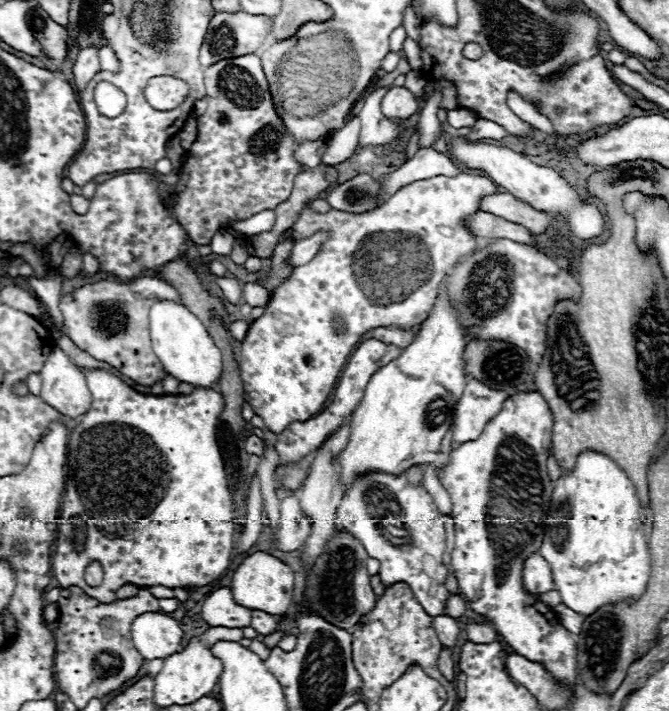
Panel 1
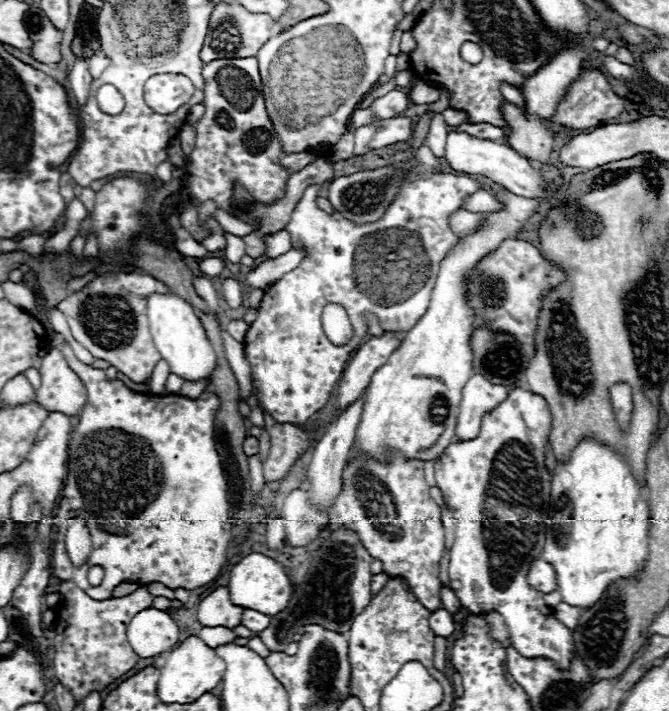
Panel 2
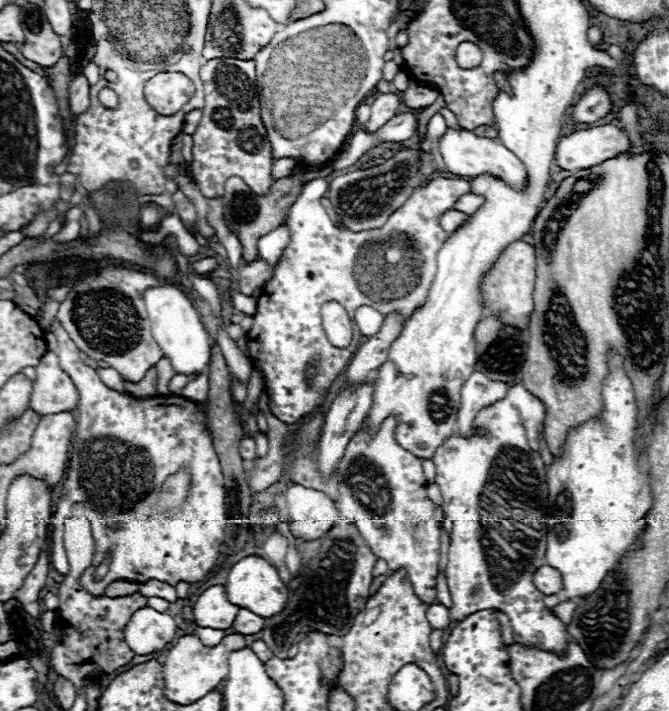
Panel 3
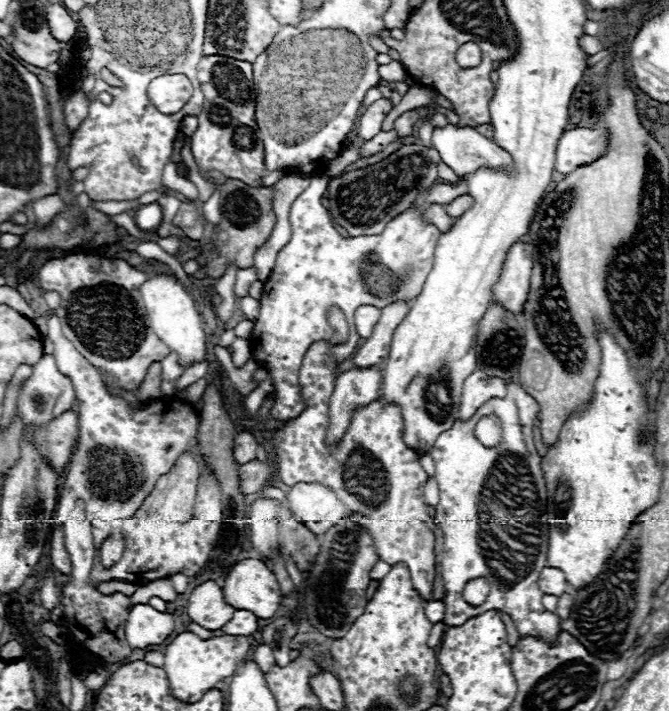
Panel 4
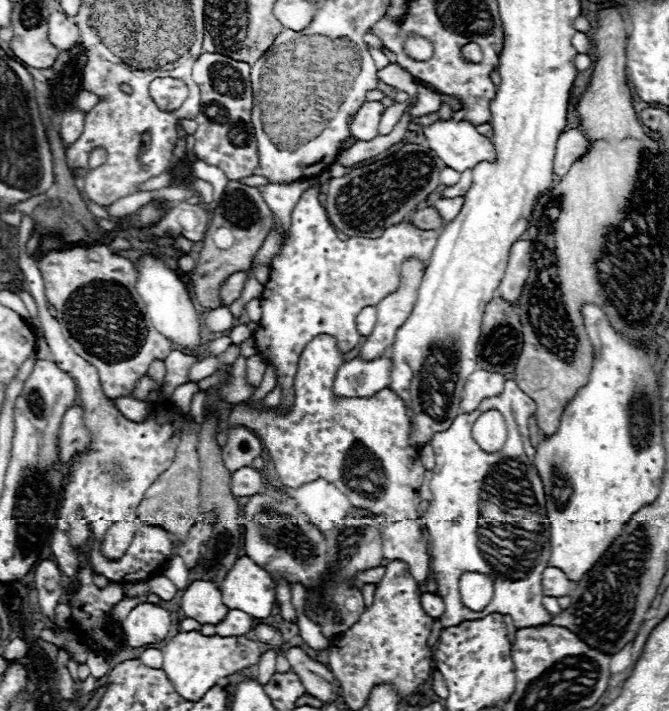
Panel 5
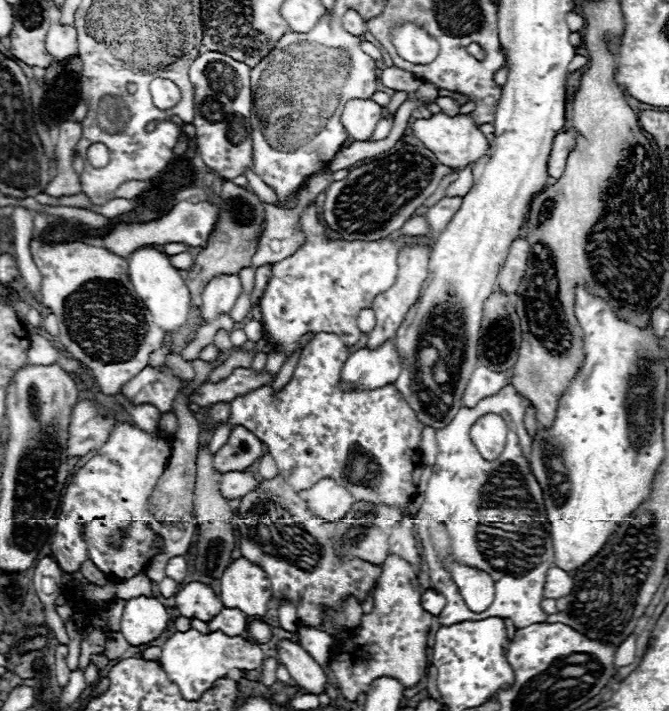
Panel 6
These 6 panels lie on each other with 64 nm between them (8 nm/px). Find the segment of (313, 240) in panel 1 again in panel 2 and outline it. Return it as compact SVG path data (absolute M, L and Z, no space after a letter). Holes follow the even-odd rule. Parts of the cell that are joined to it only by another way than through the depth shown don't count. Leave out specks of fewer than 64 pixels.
M294 248L290 250L288 254L276 258L276 260L266 260L266 262L260 262L246 278L244 284L250 284L254 288L268 288L270 282L278 280L280 276L284 276L286 272L294 270L306 256L306 250L302 248Z

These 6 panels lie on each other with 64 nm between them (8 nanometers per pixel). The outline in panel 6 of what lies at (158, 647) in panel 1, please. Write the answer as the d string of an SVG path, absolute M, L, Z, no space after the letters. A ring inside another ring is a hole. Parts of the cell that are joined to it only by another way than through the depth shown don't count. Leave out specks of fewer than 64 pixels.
M140 596L126 602L120 632L130 646L148 644L168 628L170 616L156 598Z

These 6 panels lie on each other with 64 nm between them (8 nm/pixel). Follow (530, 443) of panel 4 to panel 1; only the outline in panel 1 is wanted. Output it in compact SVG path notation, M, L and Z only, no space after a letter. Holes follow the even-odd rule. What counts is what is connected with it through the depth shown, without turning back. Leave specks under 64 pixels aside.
M540 392L514 394L480 438L452 450L450 466L438 478L452 498L456 526L452 574L458 578L466 602L474 612L486 616L520 656L540 662L556 680L574 684L574 634L558 622L550 606L530 596L522 586L524 558L540 550L544 538L540 520L548 512L554 492L554 482L546 470L552 424L552 412Z

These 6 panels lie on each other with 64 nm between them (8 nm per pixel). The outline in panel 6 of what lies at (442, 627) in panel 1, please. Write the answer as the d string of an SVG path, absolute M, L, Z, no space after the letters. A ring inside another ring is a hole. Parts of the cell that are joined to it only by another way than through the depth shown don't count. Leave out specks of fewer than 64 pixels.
M426 590L420 600L422 600L422 608L426 612L430 612L432 616L438 616L442 612L442 608L444 608L444 598L436 590Z

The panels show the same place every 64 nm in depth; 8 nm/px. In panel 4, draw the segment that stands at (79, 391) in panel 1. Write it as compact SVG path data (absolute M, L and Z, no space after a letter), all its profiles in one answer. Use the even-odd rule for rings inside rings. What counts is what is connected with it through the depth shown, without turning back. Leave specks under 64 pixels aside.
M44 354L40 362L34 366L32 376L24 384L24 392L18 398L18 410L22 414L24 424L40 426L42 422L50 422L50 418L56 418L58 414L70 410L74 406L74 400L76 400L76 392L74 392L72 380L62 372L58 372L56 360L52 354Z

